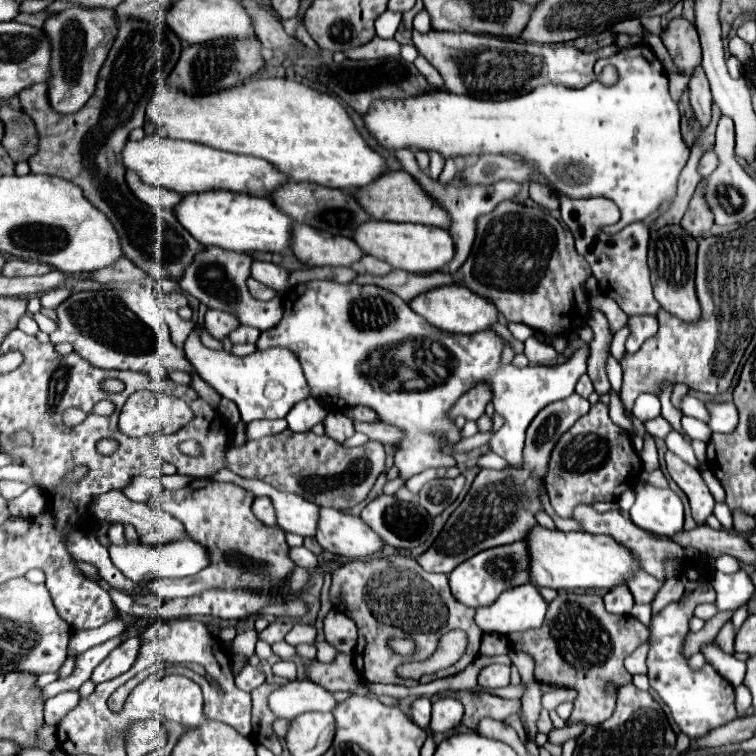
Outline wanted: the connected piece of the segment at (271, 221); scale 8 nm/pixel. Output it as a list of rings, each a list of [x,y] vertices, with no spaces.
[[[225,190],[184,195],[174,208],[174,216],[198,242],[202,242],[202,246],[220,246],[234,252],[286,252],[290,248],[290,230],[294,226],[294,220],[280,212],[268,198]]]

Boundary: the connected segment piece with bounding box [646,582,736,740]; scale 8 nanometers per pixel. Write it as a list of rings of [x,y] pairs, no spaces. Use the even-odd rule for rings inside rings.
[[[704,582],[700,588],[694,590],[692,596],[668,604],[658,616],[650,622],[650,652],[648,652],[648,678],[650,686],[658,692],[658,696],[668,704],[678,728],[688,734],[692,740],[704,736],[716,726],[728,724],[736,718],[734,706],[734,688],[724,680],[712,666],[702,666],[700,670],[692,670],[688,660],[682,656],[682,642],[688,634],[688,622],[694,614],[694,608],[702,602],[714,602],[716,594],[714,588]]]

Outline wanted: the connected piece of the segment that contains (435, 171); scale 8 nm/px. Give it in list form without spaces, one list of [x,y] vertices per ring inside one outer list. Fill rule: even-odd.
[[[430,152],[430,168],[428,168],[428,176],[432,176],[434,180],[438,180],[442,168],[444,168],[444,158],[442,158],[438,152]]]

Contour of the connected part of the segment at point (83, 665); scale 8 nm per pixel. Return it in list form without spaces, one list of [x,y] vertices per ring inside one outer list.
[[[116,636],[116,638],[112,638],[112,640],[104,642],[104,644],[98,644],[98,646],[90,648],[90,650],[82,652],[80,656],[76,656],[76,668],[74,668],[74,672],[72,672],[70,676],[58,678],[56,682],[52,682],[52,684],[48,684],[46,688],[42,688],[42,696],[44,696],[44,698],[52,698],[52,696],[56,696],[58,692],[78,690],[78,688],[90,678],[92,670],[94,670],[118,644],[122,644],[122,642],[124,642],[124,638],[122,638],[122,636]]]

